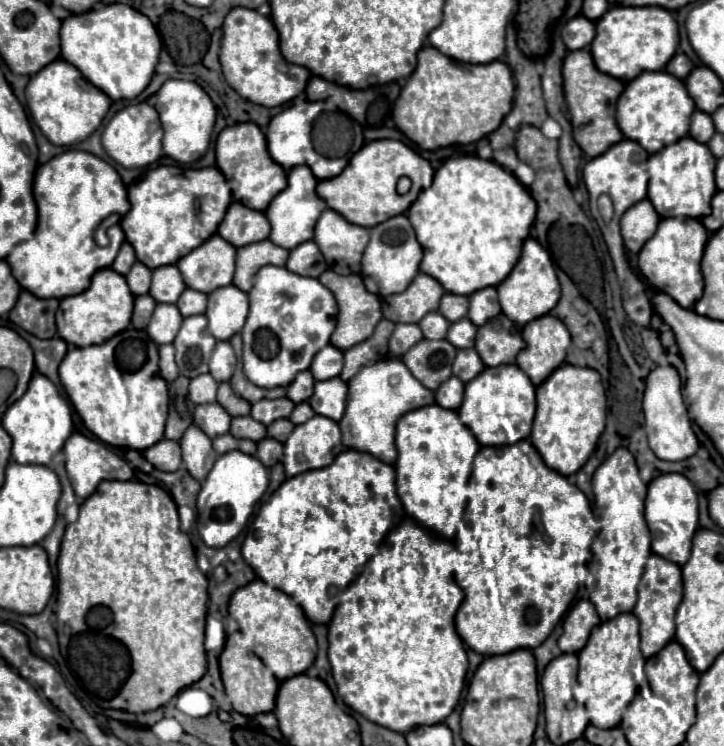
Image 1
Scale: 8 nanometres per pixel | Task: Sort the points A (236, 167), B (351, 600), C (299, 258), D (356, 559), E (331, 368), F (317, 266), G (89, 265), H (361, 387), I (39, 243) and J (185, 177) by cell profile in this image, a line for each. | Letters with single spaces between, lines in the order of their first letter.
A
B
C F
D
E
G I
H
J

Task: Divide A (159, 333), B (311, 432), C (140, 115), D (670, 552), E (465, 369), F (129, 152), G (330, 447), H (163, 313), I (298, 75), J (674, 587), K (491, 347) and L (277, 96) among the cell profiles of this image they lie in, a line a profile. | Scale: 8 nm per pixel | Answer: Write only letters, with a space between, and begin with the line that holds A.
A H
B G
C F
D
E
I L
J
K

